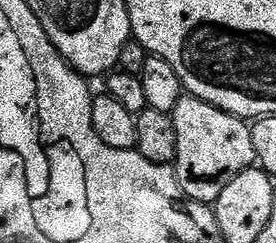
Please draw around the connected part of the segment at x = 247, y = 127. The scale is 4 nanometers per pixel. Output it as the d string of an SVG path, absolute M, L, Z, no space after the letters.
M190 93L177 101L177 109L170 114L177 129L177 157L173 170L181 189L198 203L213 205L221 197L221 189L245 169L256 166L251 123L217 109L211 103Z

